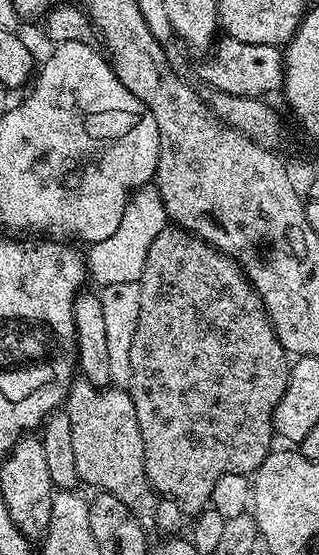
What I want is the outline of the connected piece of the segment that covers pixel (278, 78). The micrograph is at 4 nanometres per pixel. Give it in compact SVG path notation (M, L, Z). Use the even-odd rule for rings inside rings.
M228 35L212 46L209 58L201 65L201 77L210 90L240 97L264 98L282 88L285 79L283 53L278 46L263 43L243 43ZM213 53L213 54L212 54Z

